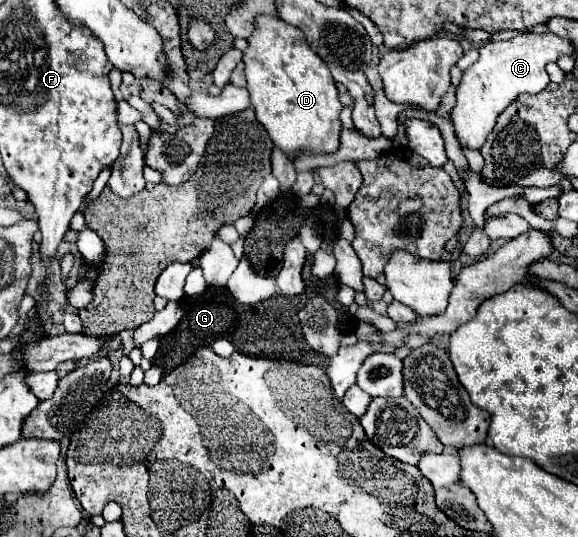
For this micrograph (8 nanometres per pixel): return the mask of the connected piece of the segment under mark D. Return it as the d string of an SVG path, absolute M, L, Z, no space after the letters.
M266 16L256 18L256 28L248 38L250 48L244 52L246 64L246 80L250 102L256 110L256 118L266 128L274 146L278 146L284 154L300 156L300 154L334 154L340 146L340 110L342 104L338 100L338 90L332 74L328 74L328 66L324 60L308 48L308 40L302 30L296 30L292 24L286 24L280 18Z

